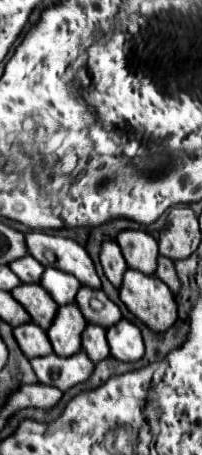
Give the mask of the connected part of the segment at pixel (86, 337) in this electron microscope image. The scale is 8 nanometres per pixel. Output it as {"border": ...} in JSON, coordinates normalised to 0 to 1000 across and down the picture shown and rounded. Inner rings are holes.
{"border":[[[431,712],[431,721],[401,734],[401,756],[421,765],[421,778],[460,791],[490,796],[540,782],[540,756],[520,743],[520,721],[490,712]]]}

